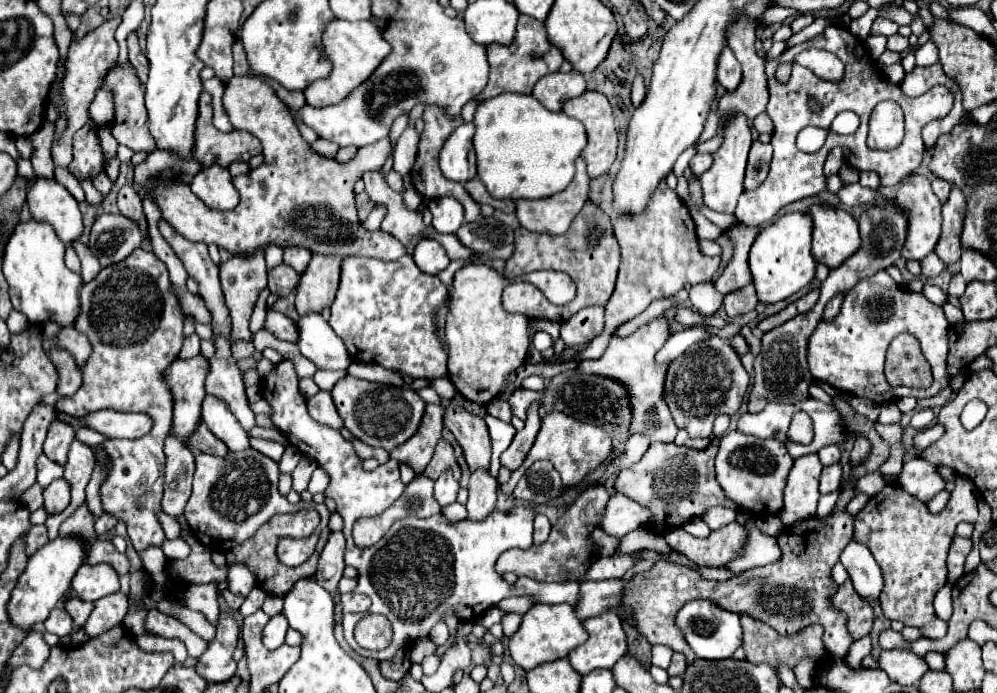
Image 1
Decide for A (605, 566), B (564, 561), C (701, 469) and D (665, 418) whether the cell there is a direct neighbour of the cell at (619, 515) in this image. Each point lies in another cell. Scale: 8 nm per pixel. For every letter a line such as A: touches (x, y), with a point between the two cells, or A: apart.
A: apart
B: touches (603, 512)
C: touches (638, 504)
D: apart

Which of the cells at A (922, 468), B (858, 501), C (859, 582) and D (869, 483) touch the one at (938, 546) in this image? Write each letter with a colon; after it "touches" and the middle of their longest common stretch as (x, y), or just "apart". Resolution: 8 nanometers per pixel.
A: touches (910, 493)
B: touches (862, 507)
C: touches (876, 562)
D: touches (878, 491)

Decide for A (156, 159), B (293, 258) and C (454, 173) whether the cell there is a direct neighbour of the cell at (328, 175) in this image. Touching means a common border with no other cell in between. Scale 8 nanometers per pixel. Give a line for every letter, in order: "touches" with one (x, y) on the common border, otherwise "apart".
A: touches (148, 178)
B: touches (300, 245)
C: apart

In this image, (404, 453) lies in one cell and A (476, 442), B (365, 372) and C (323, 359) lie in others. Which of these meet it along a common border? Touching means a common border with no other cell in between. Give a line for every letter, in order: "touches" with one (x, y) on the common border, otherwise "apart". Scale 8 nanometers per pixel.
A: touches (443, 416)
B: apart
C: apart

